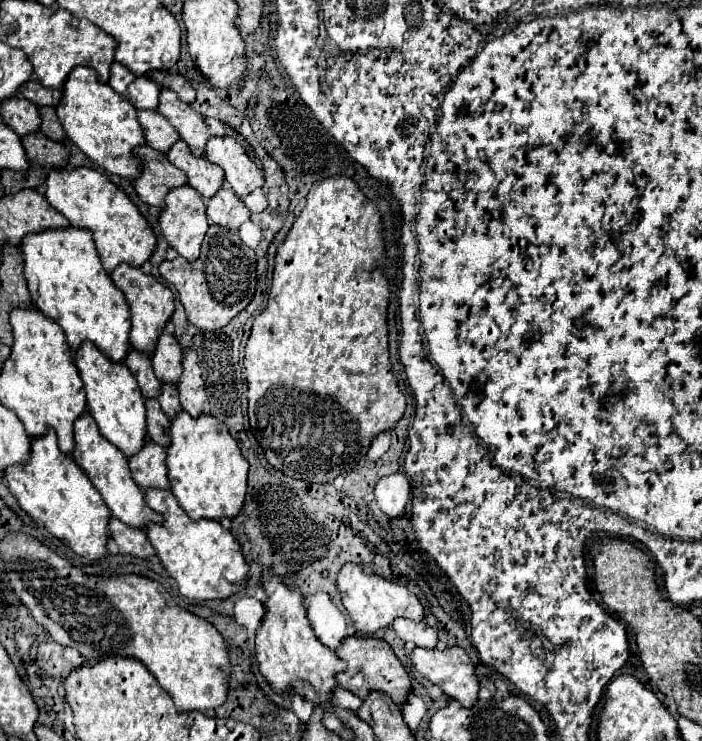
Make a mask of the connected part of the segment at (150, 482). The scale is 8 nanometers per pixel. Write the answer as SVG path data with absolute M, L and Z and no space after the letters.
M149 440L141 452L129 458L129 468L131 468L133 480L143 492L151 488L169 490L169 478L165 476L165 448L163 446Z

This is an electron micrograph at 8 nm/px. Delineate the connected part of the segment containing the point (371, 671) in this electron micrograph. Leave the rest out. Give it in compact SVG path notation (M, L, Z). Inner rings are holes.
M351 636L351 638L345 638L343 644L337 648L337 656L343 662L347 662L347 672L337 676L337 682L341 688L353 692L361 700L365 700L365 696L369 696L369 692L379 690L379 692L387 692L399 708L403 708L407 704L409 694L411 694L411 678L385 640L379 640L373 636ZM357 674L363 676L363 686L357 686L357 682L353 680Z

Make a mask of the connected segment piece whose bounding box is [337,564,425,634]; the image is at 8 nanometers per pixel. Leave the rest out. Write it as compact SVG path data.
M345 564L341 568L339 578L337 578L337 586L339 586L341 598L343 598L343 606L359 632L375 634L381 628L389 628L395 618L411 618L417 622L425 618L423 606L419 604L417 596L409 594L409 590L405 586L393 584L391 580L385 580L375 574L365 576L361 566L357 566L357 564Z

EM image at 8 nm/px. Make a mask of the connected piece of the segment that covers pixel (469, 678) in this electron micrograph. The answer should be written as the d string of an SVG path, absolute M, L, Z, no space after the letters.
M415 648L411 660L415 670L437 684L449 698L459 700L465 708L471 708L477 702L479 680L473 662L463 648Z

